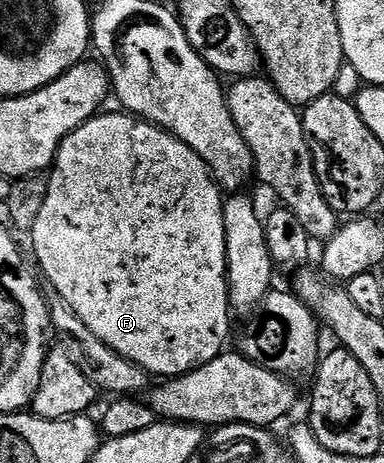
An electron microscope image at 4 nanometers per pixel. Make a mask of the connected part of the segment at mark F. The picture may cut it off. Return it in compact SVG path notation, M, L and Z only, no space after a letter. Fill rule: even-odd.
M128 113L105 114L94 115L61 142L57 158L53 160L47 175L47 201L43 201L43 209L39 209L39 218L35 220L31 232L33 251L37 254L35 263L40 274L49 278L52 290L59 297L63 297L67 305L71 305L75 317L79 317L79 321L83 321L83 325L87 325L87 329L91 329L91 333L95 333L95 337L103 341L103 345L107 345L117 355L127 357L127 361L139 365L151 377L185 375L196 367L207 365L216 355L222 354L227 347L225 342L229 339L231 310L228 295L227 236L223 227L223 192L213 180L213 174L203 157L199 157L195 149L183 145L183 141L179 141L179 137L175 137L171 131L165 131L153 123L148 123L146 119L139 119Z

